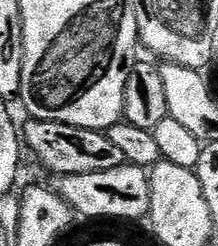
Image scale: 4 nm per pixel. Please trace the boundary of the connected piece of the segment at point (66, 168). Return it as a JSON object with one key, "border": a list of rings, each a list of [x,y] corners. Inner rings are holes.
{"border":[[[37,118],[25,121],[25,126],[22,126],[22,142],[25,147],[28,146],[32,149],[32,154],[45,166],[46,169],[52,173],[52,176],[59,176],[61,174],[93,174],[94,172],[106,172],[110,168],[118,168],[119,166],[125,165],[124,157],[122,156],[122,151],[116,147],[115,144],[109,140],[107,133],[98,130],[87,130],[86,128],[78,128],[77,126],[71,126],[70,124],[62,124],[61,122],[55,122],[54,120],[38,120]]]}

